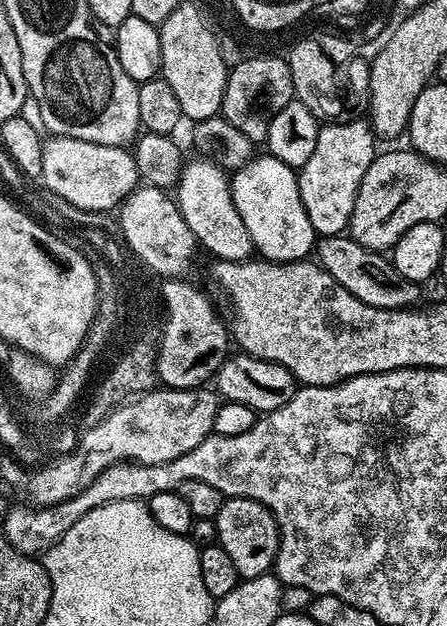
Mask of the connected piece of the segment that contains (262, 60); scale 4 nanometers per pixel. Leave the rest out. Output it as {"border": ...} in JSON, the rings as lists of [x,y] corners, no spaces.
{"border":[[[255,55],[252,59],[244,59],[228,68],[229,76],[223,93],[221,115],[239,133],[243,133],[255,145],[261,145],[268,140],[271,121],[283,105],[295,98],[293,93],[293,78],[288,62],[284,58],[271,55]]]}

